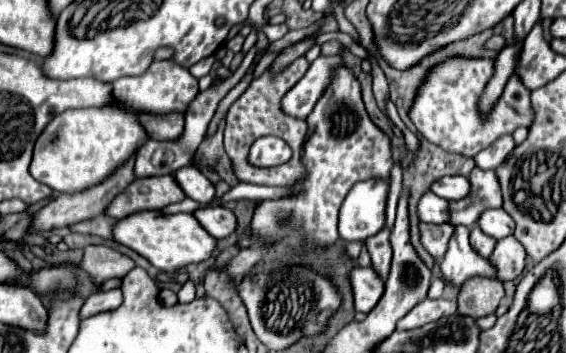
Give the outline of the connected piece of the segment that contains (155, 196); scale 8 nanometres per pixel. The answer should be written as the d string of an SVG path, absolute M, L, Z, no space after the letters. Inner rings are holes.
M172 175L168 177L148 177L136 179L130 183L130 189L124 189L106 209L106 215L114 219L122 219L136 211L148 209L164 209L170 203L182 201L186 195L178 187ZM114 207L114 209L112 209Z

